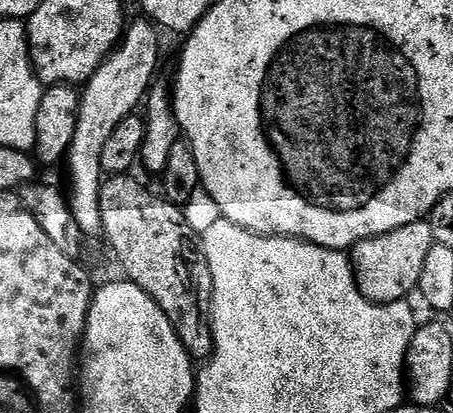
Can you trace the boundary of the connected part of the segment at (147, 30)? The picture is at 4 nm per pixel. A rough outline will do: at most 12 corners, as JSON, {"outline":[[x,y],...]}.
{"outline":[[125,25],[81,89],[68,201],[102,236],[102,155],[155,83],[159,29]]}

